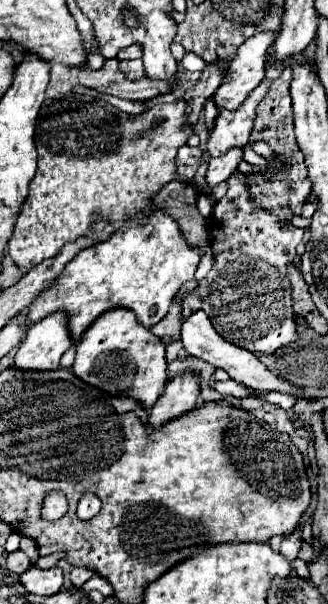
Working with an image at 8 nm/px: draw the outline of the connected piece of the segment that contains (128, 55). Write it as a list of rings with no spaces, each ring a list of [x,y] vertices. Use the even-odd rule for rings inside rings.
[[[133,44],[129,47],[123,48],[117,55],[118,60],[132,60],[141,58],[143,54],[141,45]]]

